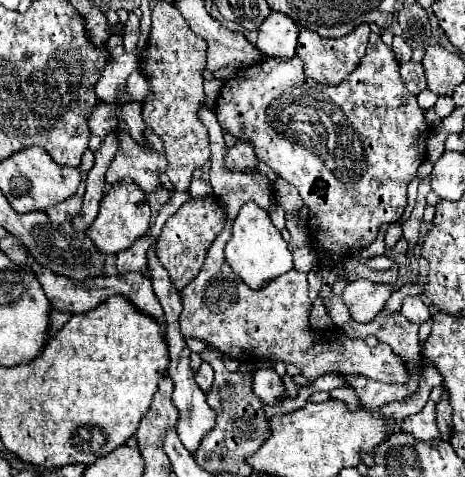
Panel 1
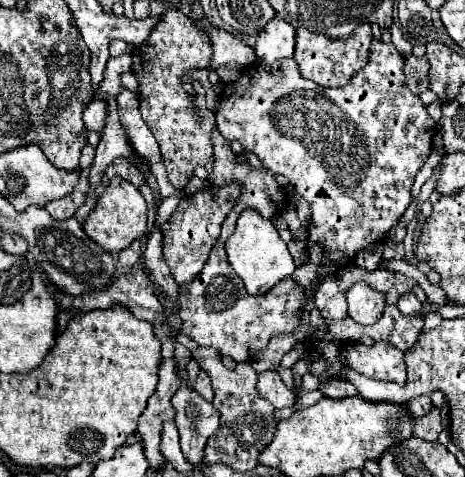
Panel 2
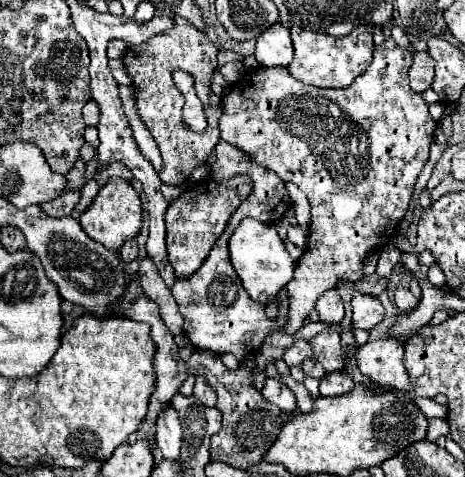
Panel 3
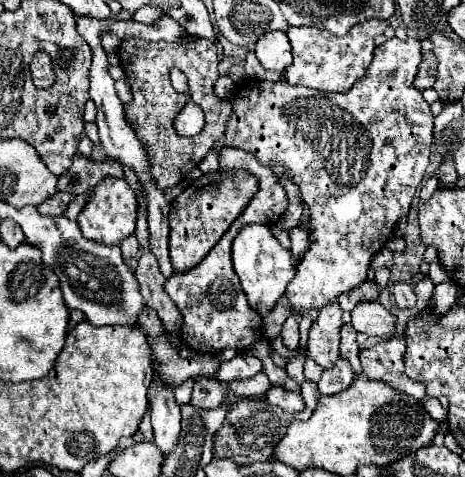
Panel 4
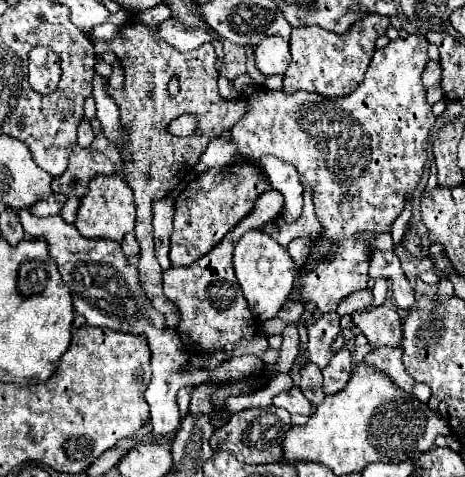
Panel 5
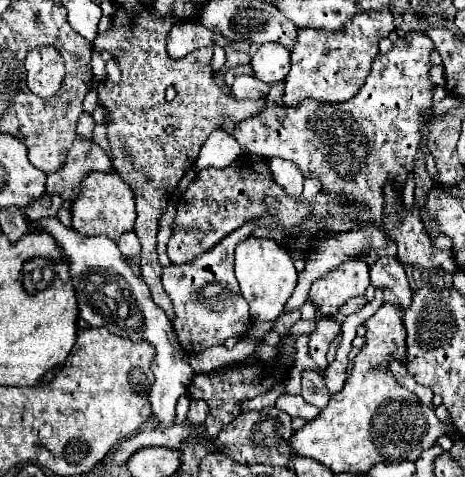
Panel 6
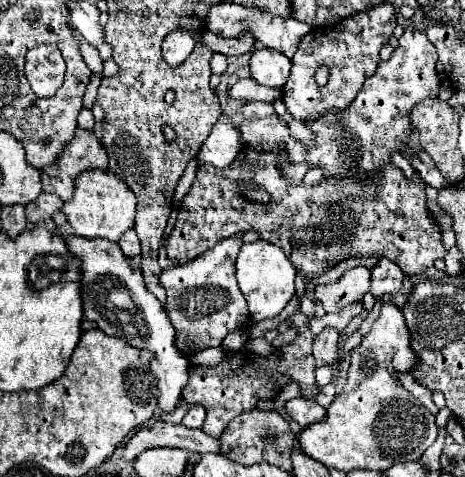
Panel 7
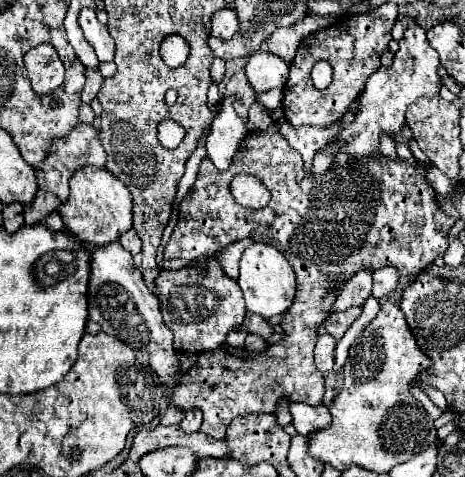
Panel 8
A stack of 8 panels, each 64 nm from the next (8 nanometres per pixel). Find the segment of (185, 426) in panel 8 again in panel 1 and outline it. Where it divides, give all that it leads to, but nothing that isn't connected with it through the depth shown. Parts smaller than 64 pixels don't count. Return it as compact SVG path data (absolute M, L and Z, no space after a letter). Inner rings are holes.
M202 364L200 366L200 370L196 372L196 384L198 384L198 388L204 392L204 394L208 394L210 392L210 386L212 386L212 380L214 380L214 372L212 372L212 368L210 368L210 364Z

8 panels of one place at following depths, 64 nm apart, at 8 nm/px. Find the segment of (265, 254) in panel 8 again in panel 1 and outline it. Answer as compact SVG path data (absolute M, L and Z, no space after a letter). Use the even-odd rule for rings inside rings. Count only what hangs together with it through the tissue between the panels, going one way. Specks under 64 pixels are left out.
M252 202L244 204L238 218L234 220L234 234L228 240L224 252L226 252L226 262L246 282L246 286L250 290L260 290L274 278L278 278L294 268L292 254L290 254L284 238L280 236L280 230L272 224L270 216Z

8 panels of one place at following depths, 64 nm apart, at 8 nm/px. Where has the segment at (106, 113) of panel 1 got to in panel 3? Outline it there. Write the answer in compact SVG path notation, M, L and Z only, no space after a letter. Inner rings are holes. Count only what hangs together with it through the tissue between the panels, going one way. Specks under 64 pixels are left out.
M90 100L86 106L84 106L84 122L86 122L86 126L96 126L96 122L98 122L98 118L100 118L100 108L98 108L98 104L94 102L94 100Z

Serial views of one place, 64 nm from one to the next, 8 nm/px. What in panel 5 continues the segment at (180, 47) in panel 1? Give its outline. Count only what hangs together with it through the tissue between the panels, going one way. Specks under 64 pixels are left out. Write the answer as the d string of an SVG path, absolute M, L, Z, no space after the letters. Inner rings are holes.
M132 16L120 30L114 40L94 38L94 52L114 52L124 70L124 88L114 90L108 88L108 96L118 104L122 128L128 132L128 140L120 150L122 156L122 174L126 184L134 190L136 198L136 240L140 244L140 284L144 284L144 292L152 300L152 306L158 312L164 312L168 326L174 328L180 322L180 314L172 300L168 300L162 292L162 270L154 254L154 232L152 232L152 202L162 200L190 170L196 166L200 152L208 146L212 136L222 136L226 128L232 128L246 112L248 106L244 100L224 100L218 94L218 70L216 70L216 54L212 44L203 44L192 52L181 53L166 42L160 42L152 36L148 24L140 22ZM170 78L178 78L180 92L178 96L168 96ZM184 114L192 114L198 118L198 130L188 138L172 136L166 128L168 124Z

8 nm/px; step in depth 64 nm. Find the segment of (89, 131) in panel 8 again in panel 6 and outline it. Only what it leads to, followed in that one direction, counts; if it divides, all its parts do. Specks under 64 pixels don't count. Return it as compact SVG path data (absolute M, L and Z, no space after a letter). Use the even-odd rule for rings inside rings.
M80 136L74 140L64 166L58 172L46 174L46 192L58 194L64 200L74 200L78 196L80 180L90 172L110 172L112 162L106 152L92 140Z

